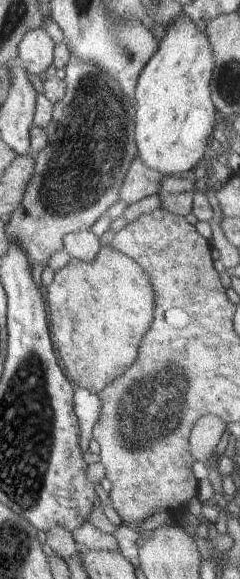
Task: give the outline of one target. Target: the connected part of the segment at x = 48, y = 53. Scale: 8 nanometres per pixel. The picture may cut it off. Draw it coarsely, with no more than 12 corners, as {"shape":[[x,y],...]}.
{"shape":[[44,27],[17,49],[22,67],[40,75],[53,65],[55,43]]}

